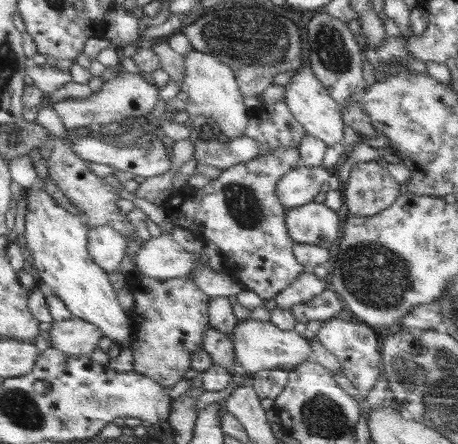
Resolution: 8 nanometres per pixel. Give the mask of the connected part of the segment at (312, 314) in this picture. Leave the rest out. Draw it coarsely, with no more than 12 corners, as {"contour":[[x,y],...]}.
{"contour":[[327,289],[291,311],[302,324],[326,322],[344,311],[339,292]]}

